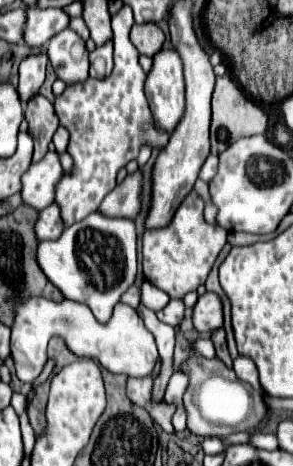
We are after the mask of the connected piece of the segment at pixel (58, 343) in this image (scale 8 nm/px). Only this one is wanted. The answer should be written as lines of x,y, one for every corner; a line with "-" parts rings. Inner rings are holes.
54,337
50,341
50,347
48,347
48,359
54,359
56,361
56,367
54,369
60,369
60,367
76,361
78,357
72,351
68,351
68,347
66,347
66,343
62,339

